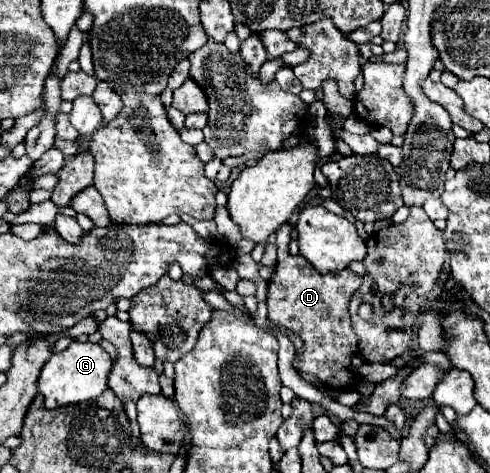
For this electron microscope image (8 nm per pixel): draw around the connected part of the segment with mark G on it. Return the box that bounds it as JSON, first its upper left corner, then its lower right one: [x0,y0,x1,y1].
[38,341,112,409]

